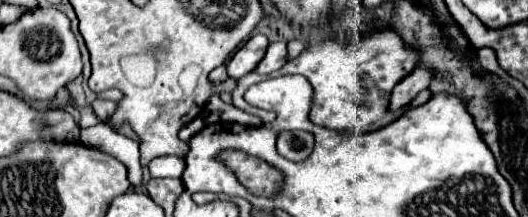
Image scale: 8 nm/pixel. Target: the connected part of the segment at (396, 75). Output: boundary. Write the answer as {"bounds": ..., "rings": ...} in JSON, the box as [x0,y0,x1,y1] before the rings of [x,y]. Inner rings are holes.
{"bounds":[273,29,419,133],"rings":[[[383,29],[383,31],[375,31],[375,33],[365,35],[361,41],[357,41],[353,45],[345,45],[339,39],[315,43],[315,45],[303,49],[299,57],[287,61],[277,73],[273,73],[273,77],[275,75],[287,75],[287,73],[299,73],[299,75],[305,75],[309,79],[309,83],[315,89],[315,107],[313,107],[315,119],[313,121],[317,125],[331,127],[331,129],[337,129],[337,131],[369,133],[369,131],[379,129],[377,121],[387,111],[391,89],[415,69],[417,61],[419,61],[419,53],[415,49],[405,47],[403,39],[393,29]]]}

